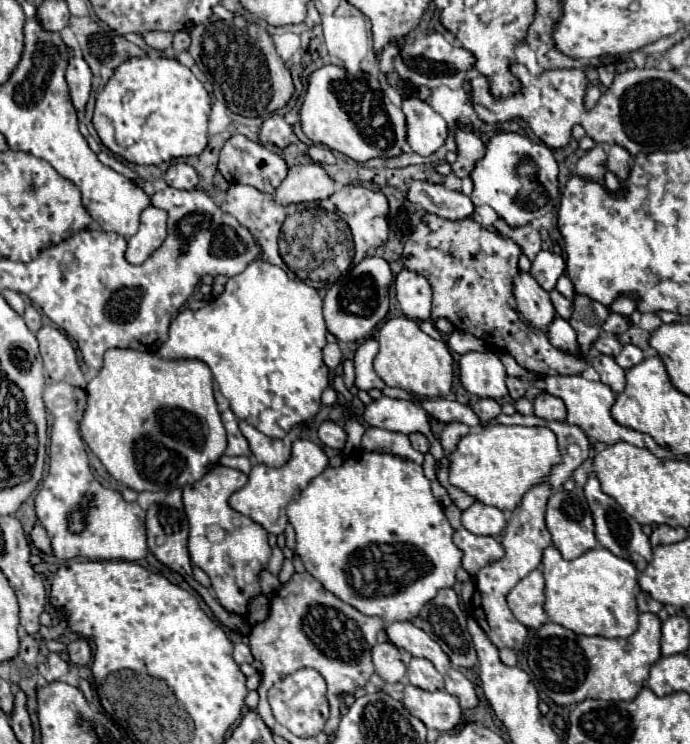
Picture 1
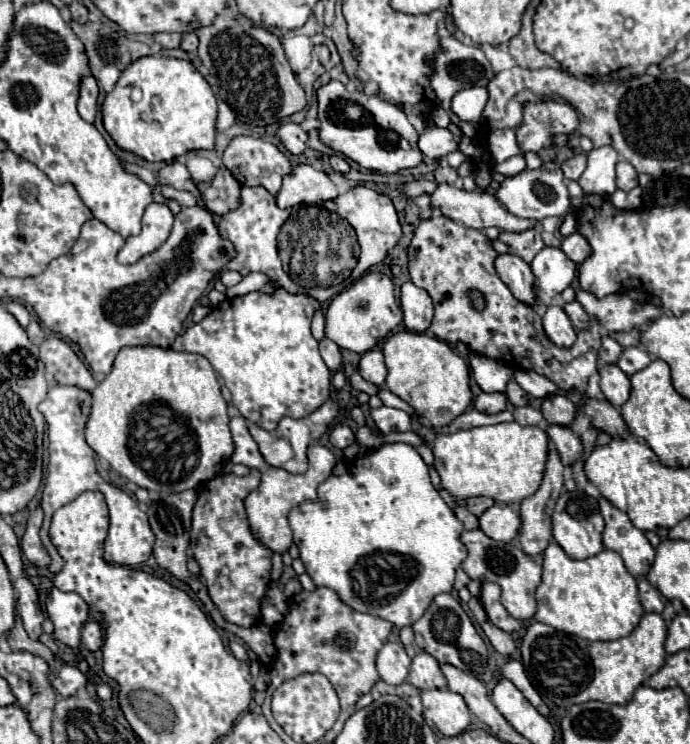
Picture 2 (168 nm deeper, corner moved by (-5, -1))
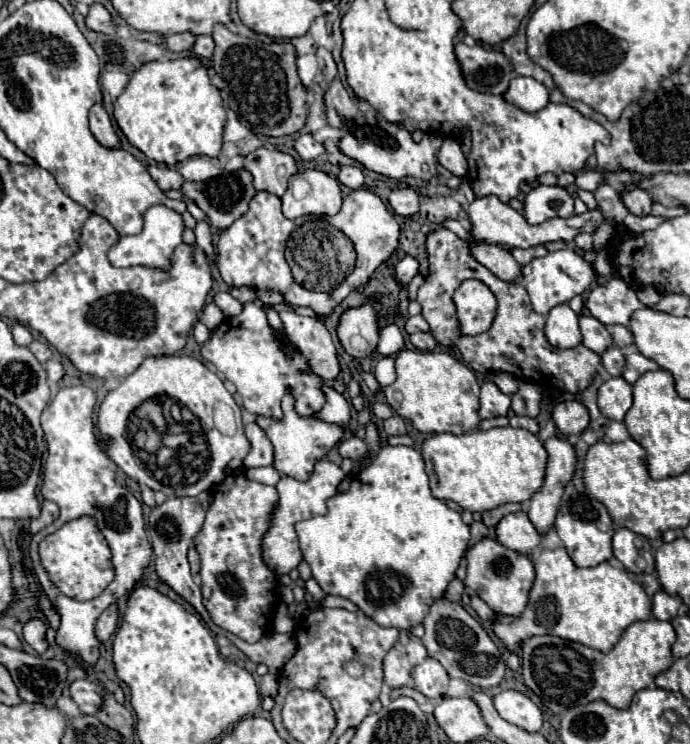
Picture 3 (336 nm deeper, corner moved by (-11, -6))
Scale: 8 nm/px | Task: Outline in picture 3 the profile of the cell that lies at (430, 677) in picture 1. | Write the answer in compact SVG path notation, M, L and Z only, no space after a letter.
M427 658L423 664L413 668L413 682L427 698L439 698L449 686L449 676L435 658Z

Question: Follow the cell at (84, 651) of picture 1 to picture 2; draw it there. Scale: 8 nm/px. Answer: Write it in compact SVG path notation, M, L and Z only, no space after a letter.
M91 619L91 621L85 623L83 633L81 633L81 641L83 641L83 647L87 651L97 651L101 647L103 633L101 633L101 625L95 619Z

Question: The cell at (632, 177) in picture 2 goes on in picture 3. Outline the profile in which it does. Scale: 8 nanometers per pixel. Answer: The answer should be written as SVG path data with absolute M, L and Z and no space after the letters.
M633 188L629 192L623 192L621 200L629 208L631 214L643 216L643 214L649 214L651 212L651 196L643 188Z

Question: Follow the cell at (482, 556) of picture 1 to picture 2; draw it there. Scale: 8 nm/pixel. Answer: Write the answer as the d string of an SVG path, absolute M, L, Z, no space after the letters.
M473 529L473 531L463 531L461 535L463 545L467 547L467 559L463 561L463 571L477 581L491 581L497 583L501 587L503 593L501 595L501 603L503 607L509 611L511 617L519 619L519 621L529 621L533 619L533 613L537 609L535 603L535 589L541 583L541 565L537 559L533 559L531 555L523 553L517 545L513 543L501 543L501 541L493 541L489 539L481 529Z

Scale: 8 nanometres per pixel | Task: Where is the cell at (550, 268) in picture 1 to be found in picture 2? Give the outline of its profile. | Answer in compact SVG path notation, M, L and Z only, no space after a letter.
M543 247L531 261L531 271L535 275L535 303L543 313L551 299L573 283L577 265L561 249Z

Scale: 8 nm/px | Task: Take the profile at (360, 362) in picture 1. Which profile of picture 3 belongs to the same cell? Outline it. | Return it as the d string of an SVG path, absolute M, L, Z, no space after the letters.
M391 356L379 358L377 364L375 364L373 374L375 374L375 378L379 380L379 384L381 384L383 388L389 386L389 384L393 384L393 382L395 382L395 362L393 362L393 358L391 358Z

